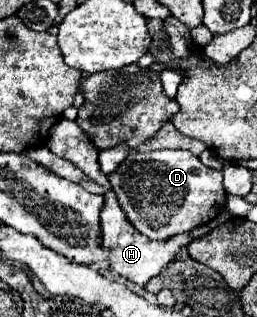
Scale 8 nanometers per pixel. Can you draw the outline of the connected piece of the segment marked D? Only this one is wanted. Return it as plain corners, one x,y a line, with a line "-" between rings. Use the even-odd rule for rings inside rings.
186,149
132,151
124,163
108,175
108,181
130,223
150,239
168,239
206,225
220,215
226,205
222,173
202,165
200,159

